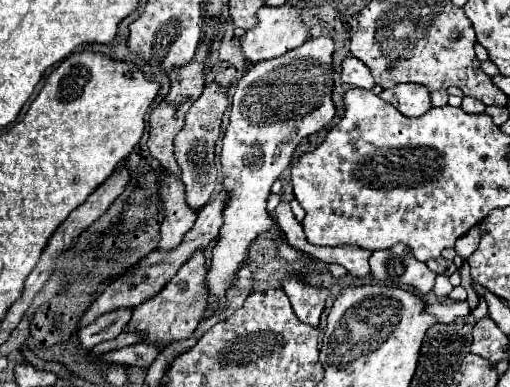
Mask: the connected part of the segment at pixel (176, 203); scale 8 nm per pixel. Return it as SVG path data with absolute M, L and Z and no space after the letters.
M163 169L157 183L159 183L159 199L165 211L165 219L161 223L159 249L167 251L183 241L183 235L195 225L197 213L189 211L183 199L183 183L179 177Z

